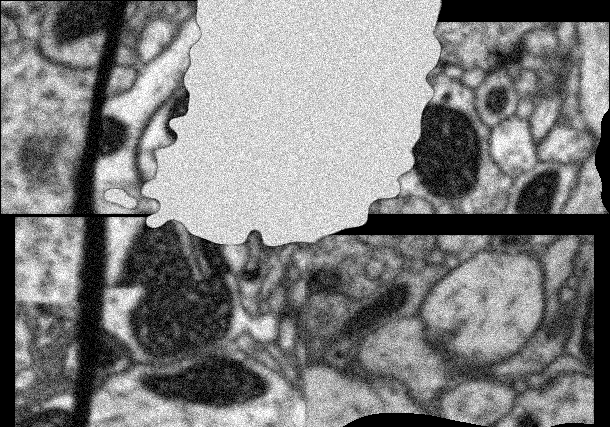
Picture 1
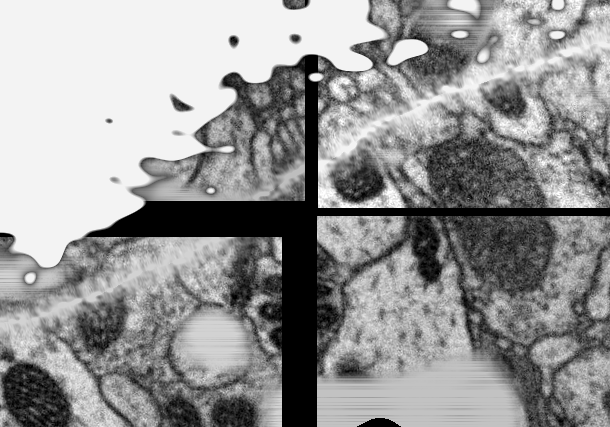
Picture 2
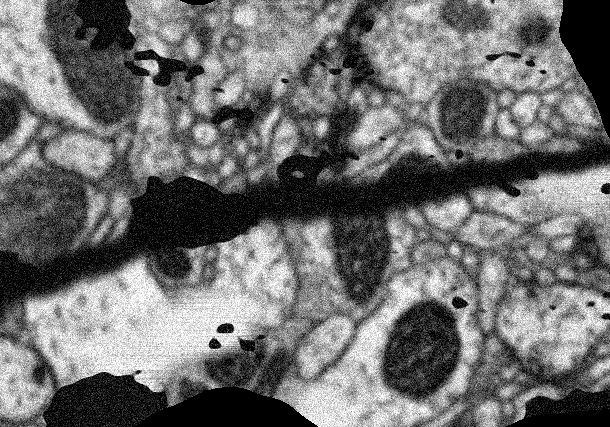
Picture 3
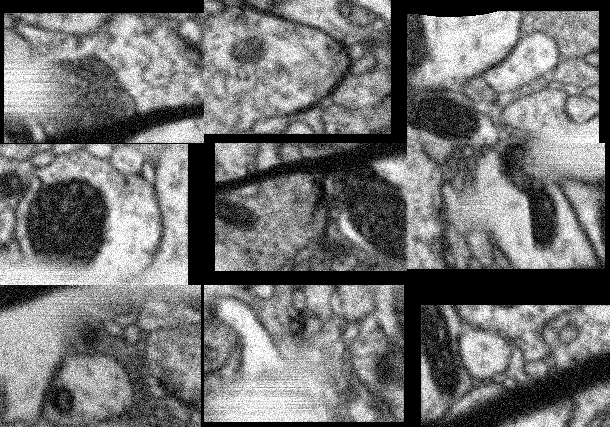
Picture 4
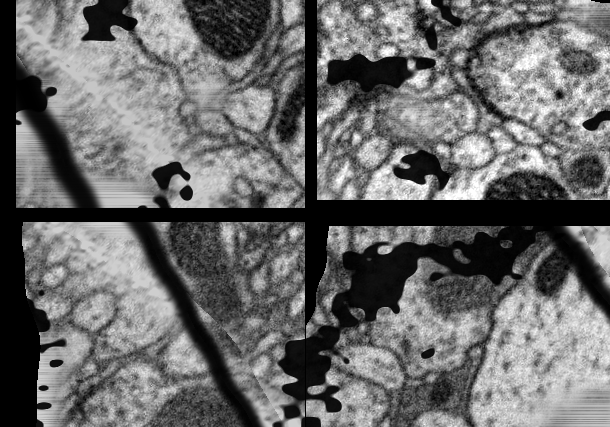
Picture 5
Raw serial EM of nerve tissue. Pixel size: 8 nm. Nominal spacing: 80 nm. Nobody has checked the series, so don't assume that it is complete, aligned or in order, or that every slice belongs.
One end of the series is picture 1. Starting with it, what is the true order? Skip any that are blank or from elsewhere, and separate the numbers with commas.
1, 4, 5, 2, 3

